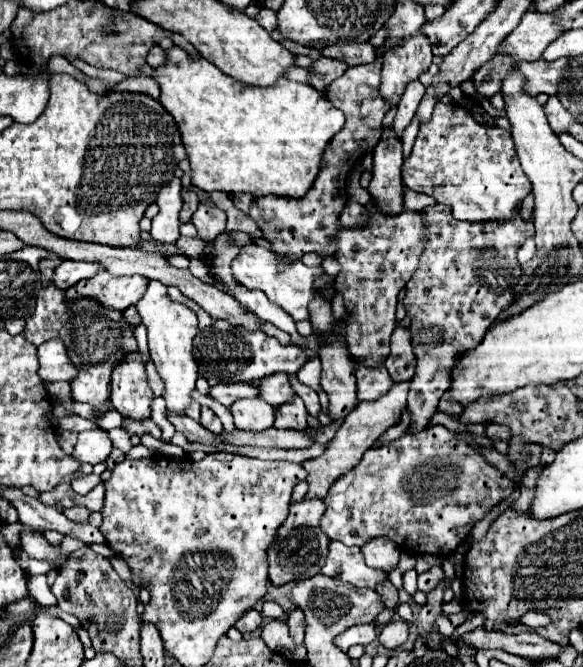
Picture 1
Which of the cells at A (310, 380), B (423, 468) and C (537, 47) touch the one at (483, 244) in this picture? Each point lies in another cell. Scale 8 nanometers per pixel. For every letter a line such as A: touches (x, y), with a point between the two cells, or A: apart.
A: apart
B: touches (416, 431)
C: apart

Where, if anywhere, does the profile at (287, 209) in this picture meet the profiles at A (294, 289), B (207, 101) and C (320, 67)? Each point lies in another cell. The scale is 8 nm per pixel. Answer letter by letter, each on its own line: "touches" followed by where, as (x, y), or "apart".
A: touches (279, 262)
B: touches (319, 163)
C: touches (335, 79)

